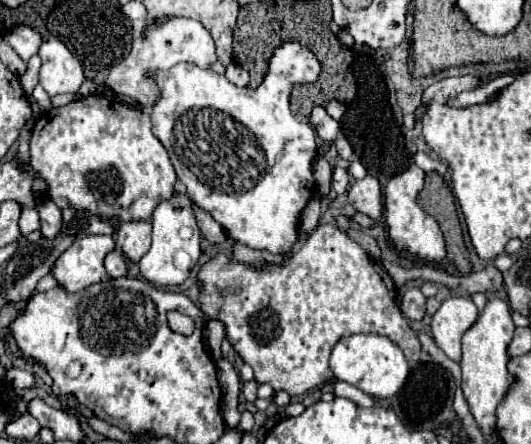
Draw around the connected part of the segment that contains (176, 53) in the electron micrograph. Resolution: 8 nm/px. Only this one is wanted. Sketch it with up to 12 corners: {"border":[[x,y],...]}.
{"border":[[173,18],[135,38],[105,84],[141,106],[157,100],[145,70],[217,60],[201,22]]}

